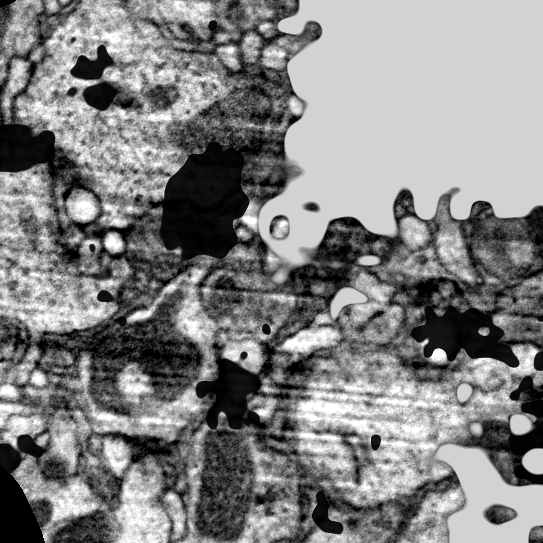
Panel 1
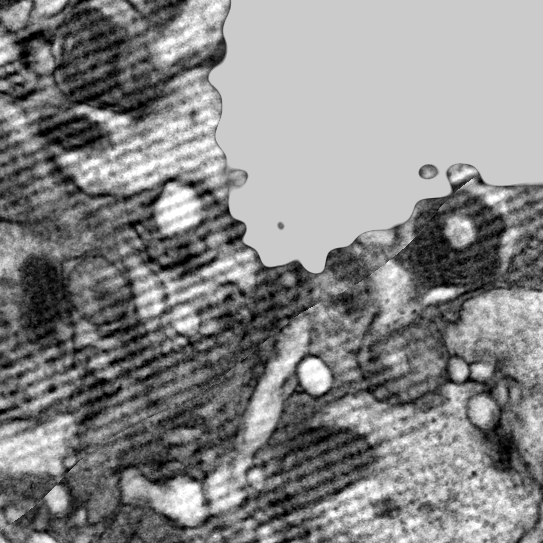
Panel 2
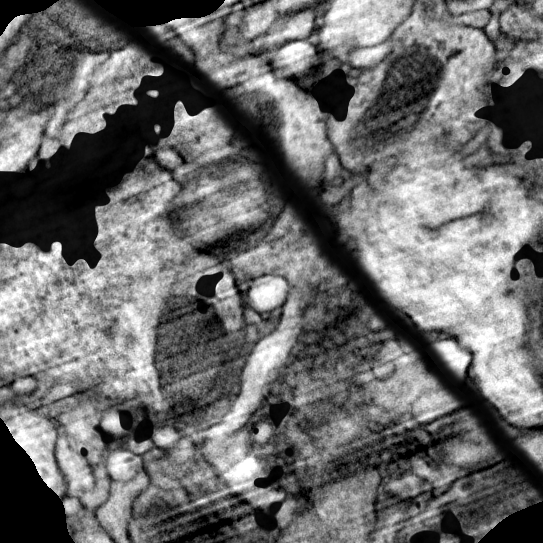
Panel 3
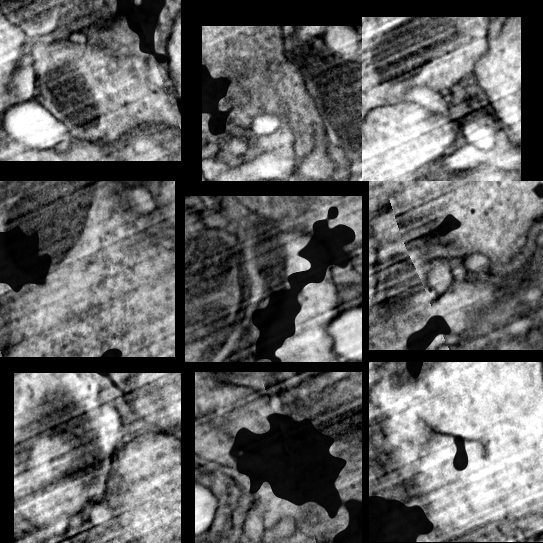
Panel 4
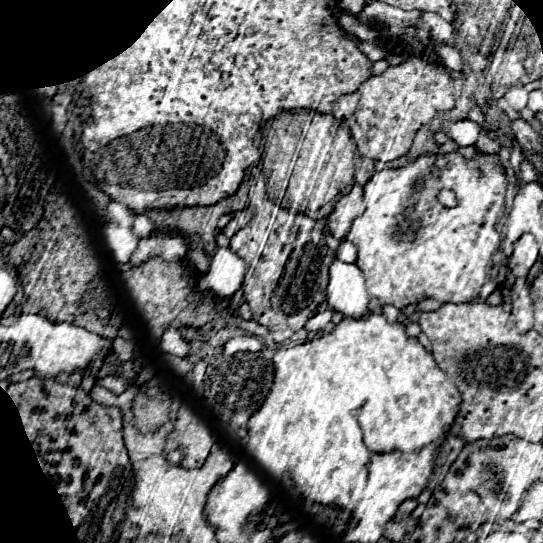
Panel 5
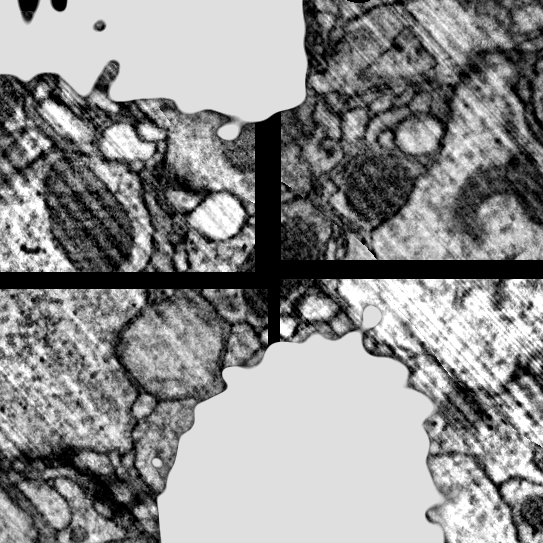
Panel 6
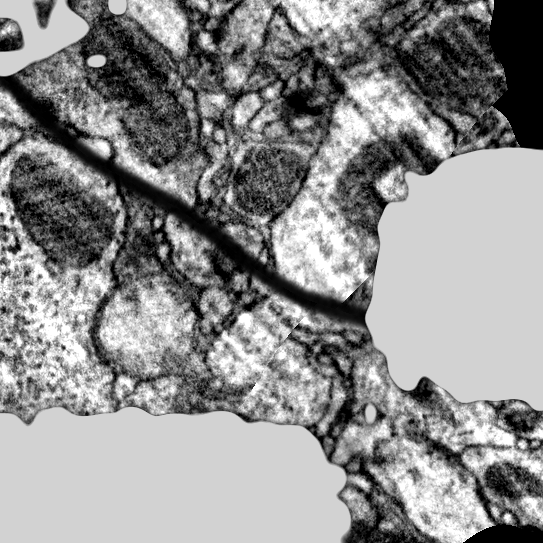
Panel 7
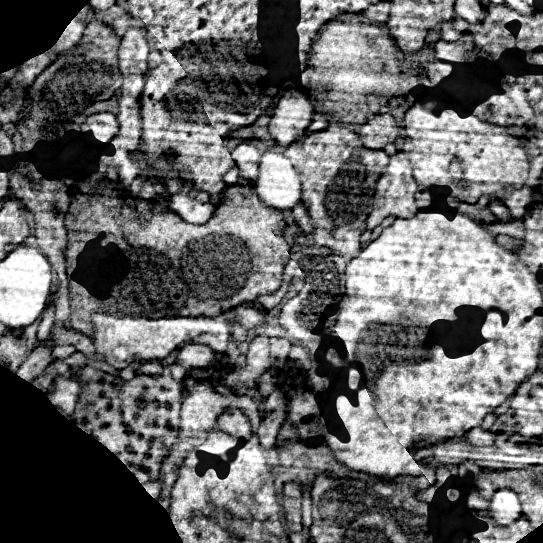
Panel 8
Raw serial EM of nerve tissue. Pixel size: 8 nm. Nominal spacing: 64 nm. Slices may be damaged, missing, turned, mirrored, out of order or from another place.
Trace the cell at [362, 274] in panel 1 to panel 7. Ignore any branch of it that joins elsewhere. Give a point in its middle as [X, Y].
[245, 109]

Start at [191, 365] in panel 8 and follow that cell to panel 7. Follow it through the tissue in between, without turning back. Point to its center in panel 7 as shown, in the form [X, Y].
[207, 44]

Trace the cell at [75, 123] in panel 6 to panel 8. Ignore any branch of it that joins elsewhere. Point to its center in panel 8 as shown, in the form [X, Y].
[99, 128]

